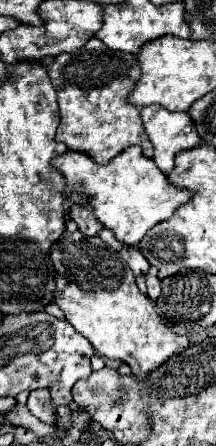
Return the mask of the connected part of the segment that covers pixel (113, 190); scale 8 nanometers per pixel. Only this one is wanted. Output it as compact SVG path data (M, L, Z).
M129 146L125 152L115 156L109 164L97 164L91 156L83 152L65 152L61 158L53 160L55 168L67 178L69 206L83 202L83 196L93 202L95 216L109 228L115 238L123 244L135 246L155 224L169 220L173 212L191 200L193 192L185 188L175 188L169 184L167 176L157 168L151 158L145 158L141 146Z

